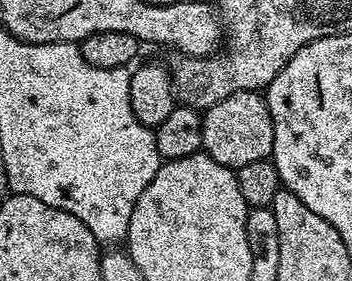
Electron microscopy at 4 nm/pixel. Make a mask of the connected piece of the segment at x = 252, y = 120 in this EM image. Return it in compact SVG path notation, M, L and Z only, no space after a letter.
M259 91L235 92L222 98L203 113L202 150L214 162L233 170L250 162L269 159L274 142L274 126L268 101Z

